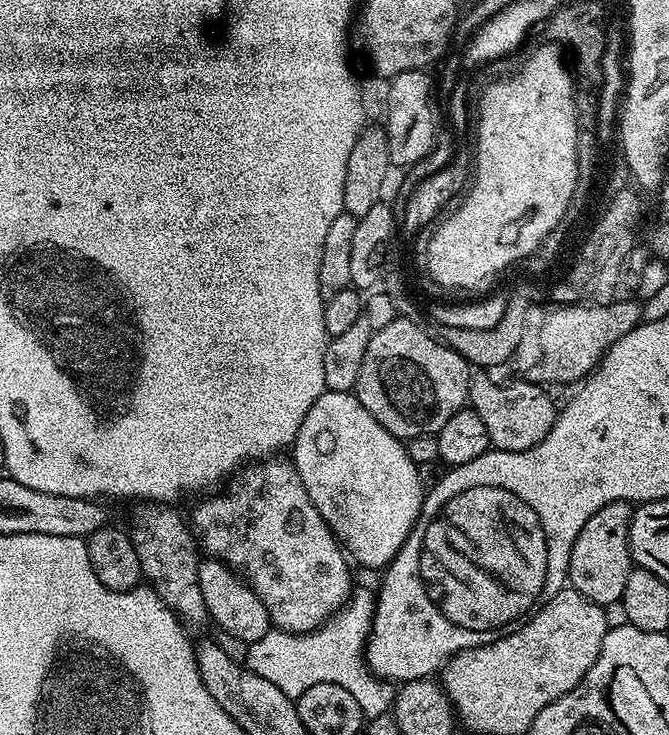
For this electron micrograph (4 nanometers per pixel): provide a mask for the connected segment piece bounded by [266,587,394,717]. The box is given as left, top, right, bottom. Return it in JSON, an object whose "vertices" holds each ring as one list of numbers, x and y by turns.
{"vertices":[[357,587,336,615,329,616,312,632,267,632,268,648,296,648,300,680,336,680,334,686,342,686,342,690,350,690,350,694,354,694,354,702,358,702,365,717,377,716,389,711,394,692,380,692,380,688,376,688,376,678,368,671,366,663,366,645,372,632,375,609,376,592]]}

